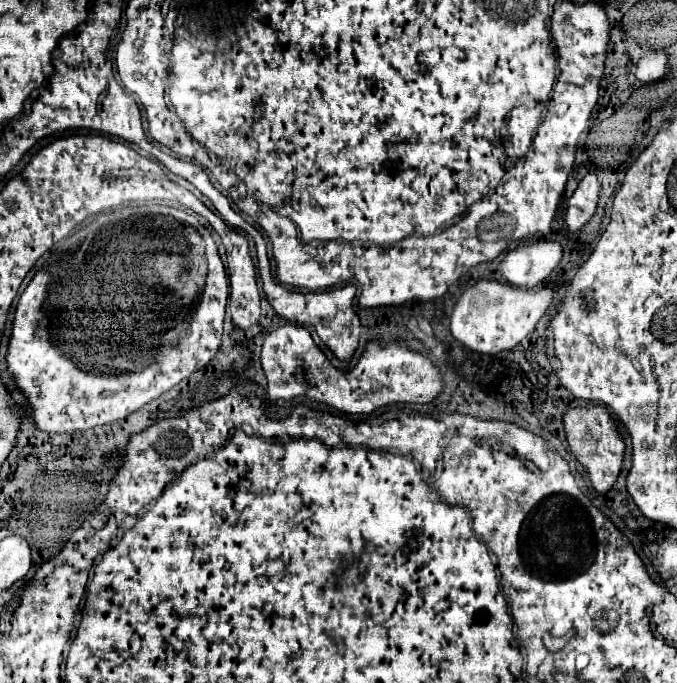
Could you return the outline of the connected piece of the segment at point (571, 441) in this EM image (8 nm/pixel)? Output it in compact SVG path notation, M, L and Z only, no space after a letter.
M594 406L594 408L572 408L572 410L568 410L564 414L564 432L566 432L568 446L574 452L576 460L588 470L588 476L590 476L594 490L600 492L600 494L606 494L618 478L624 448L626 448L624 440L618 434L618 430L616 430L610 414L606 412L606 408Z

